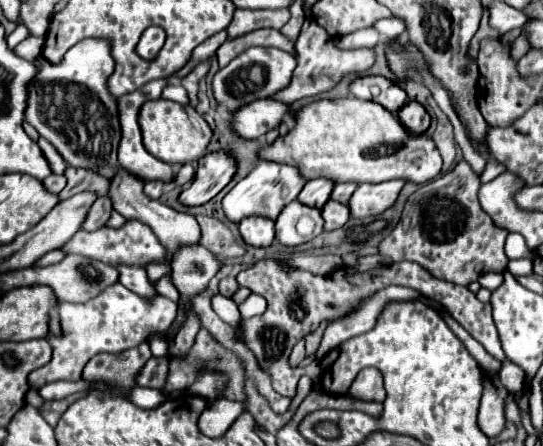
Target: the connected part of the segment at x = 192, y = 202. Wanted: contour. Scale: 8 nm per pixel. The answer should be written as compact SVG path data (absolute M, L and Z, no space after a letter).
M218 151L204 155L198 161L198 169L192 185L180 193L178 201L188 207L204 205L230 183L234 173L236 173L236 165L226 153Z

